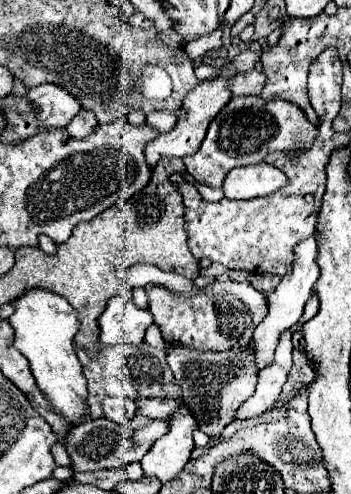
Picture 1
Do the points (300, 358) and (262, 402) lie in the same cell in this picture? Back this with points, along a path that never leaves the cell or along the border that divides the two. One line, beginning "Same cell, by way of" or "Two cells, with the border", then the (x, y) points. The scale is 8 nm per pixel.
Two cells, with the border (279, 404), (283, 386), (286, 384), (286, 381), (288, 380), (292, 368), (292, 351), (294, 349)

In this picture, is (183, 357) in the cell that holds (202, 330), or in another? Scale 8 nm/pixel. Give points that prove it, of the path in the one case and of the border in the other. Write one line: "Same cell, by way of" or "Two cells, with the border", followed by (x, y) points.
Two cells, with the border (167, 346), (180, 344), (187, 348), (200, 350), (201, 352), (224, 352), (234, 347), (249, 347)

